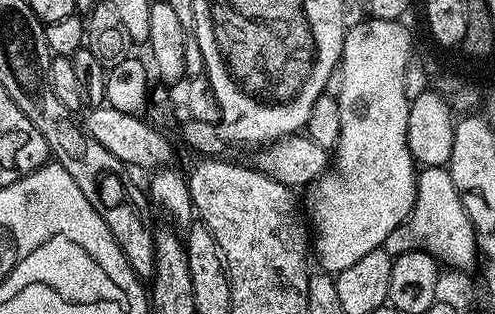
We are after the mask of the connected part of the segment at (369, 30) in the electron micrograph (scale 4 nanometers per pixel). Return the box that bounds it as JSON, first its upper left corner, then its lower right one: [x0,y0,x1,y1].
[304,17,420,276]

